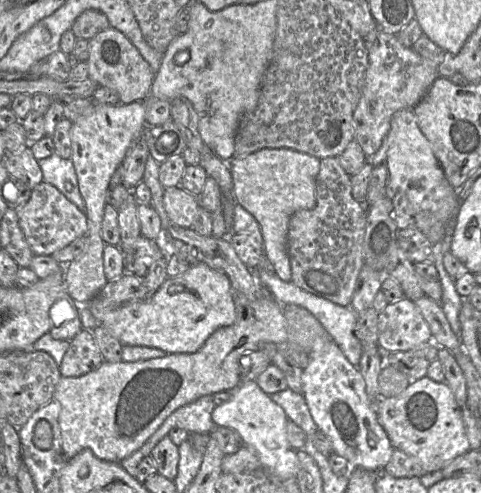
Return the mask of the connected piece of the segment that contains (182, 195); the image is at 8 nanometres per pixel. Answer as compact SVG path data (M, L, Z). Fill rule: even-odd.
M181 186L164 189L165 211L173 224L191 228L200 207L199 199Z

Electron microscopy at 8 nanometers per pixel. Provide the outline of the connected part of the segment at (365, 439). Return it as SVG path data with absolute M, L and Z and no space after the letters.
M333 339L322 349L311 349L309 364L303 369L301 379L302 394L310 414L319 431L330 440L335 454L344 457L352 468L383 472L394 448L371 408L358 367L347 360Z

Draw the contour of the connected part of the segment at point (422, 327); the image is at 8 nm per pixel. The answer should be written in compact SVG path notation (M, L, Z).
M407 297L388 303L378 313L378 346L381 352L408 351L433 342L428 323Z

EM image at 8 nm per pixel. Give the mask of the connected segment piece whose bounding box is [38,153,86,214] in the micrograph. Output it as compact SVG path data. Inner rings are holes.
M57 153L38 161L43 180L56 187L79 210L86 214L86 205L80 194L77 175L72 160L64 159ZM68 189L71 189L68 191Z

